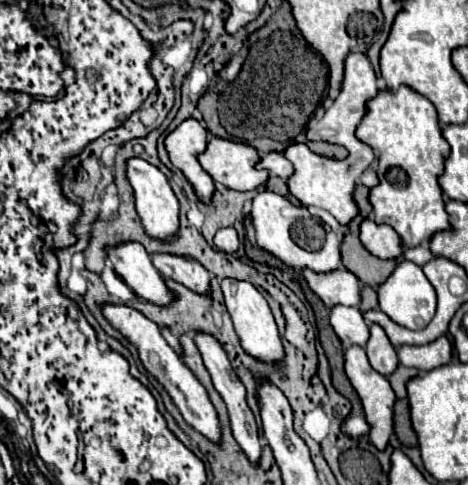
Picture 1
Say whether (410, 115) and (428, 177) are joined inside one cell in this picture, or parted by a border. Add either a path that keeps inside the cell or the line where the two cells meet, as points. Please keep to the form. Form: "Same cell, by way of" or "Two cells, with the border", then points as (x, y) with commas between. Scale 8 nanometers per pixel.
Same cell, by way of (420, 120), (424, 164), (426, 176)

